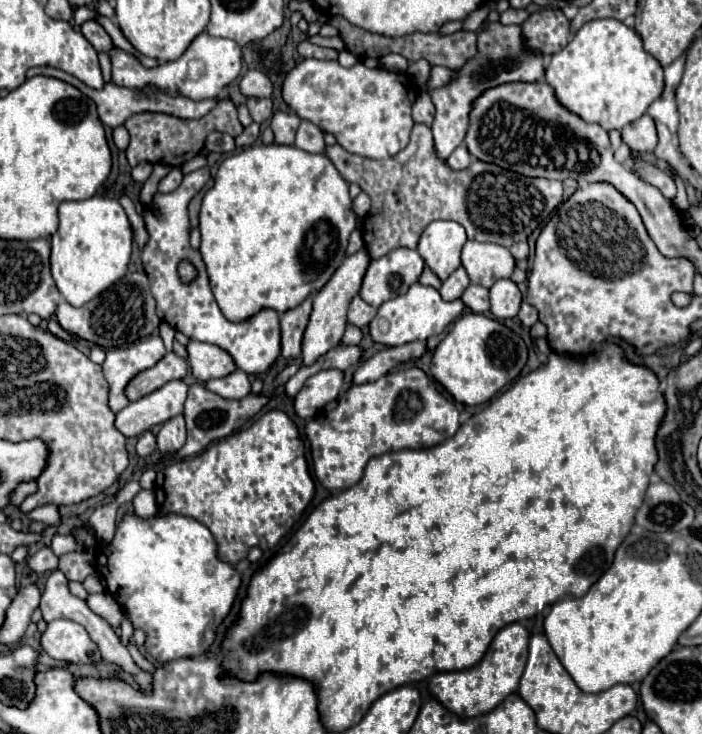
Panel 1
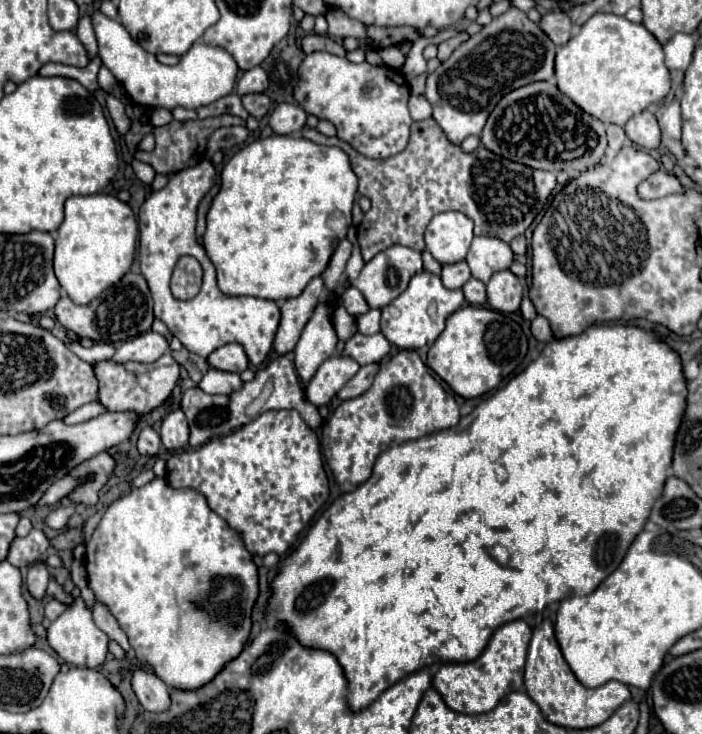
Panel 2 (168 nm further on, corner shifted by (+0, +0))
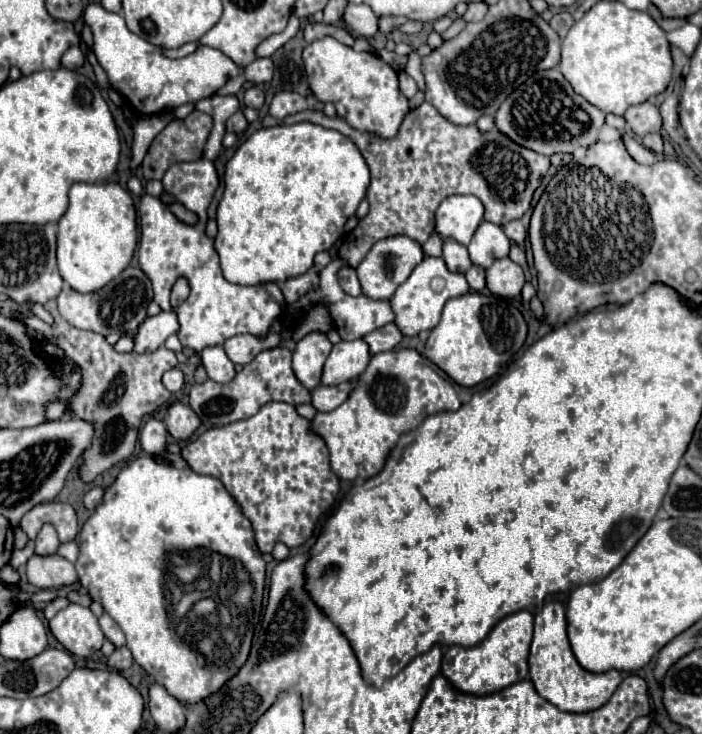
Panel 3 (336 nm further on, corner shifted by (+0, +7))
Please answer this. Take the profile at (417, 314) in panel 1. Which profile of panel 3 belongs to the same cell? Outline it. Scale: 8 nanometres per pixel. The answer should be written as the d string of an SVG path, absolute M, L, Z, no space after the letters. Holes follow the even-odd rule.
M425 257L409 275L409 279L399 285L399 289L395 291L393 299L391 299L391 309L395 313L395 325L399 327L399 331L405 337L415 337L421 331L431 331L439 319L441 319L441 311L447 299L459 297L469 293L469 285L465 281L465 275L461 273L451 273L445 267L445 261L441 257Z

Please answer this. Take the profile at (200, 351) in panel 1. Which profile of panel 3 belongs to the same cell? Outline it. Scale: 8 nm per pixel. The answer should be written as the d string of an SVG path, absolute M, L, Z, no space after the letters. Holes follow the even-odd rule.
M269 333L267 337L253 337L253 335L235 335L231 339L227 339L223 343L223 349L227 353L227 357L235 363L235 365L245 365L251 363L255 359L257 353L261 353L263 349L271 349L277 347L281 343L277 333Z

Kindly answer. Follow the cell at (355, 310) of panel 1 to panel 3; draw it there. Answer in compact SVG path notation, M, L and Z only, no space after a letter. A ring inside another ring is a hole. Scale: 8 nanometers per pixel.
M351 267L341 269L341 271L337 273L337 279L339 279L341 289L343 289L347 295L353 295L353 297L359 297L359 295L361 295L361 287L359 287L359 279L357 279L355 269L351 269Z

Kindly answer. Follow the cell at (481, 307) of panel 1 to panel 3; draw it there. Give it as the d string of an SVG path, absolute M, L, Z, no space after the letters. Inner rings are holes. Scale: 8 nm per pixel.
M473 265L473 267L465 273L465 279L467 279L467 283L469 283L469 287L471 287L473 291L483 291L483 289L485 289L485 269Z

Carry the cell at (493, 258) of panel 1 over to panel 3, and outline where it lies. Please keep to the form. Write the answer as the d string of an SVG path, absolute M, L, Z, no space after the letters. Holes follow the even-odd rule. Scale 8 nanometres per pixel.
M483 221L469 243L469 257L475 265L489 269L493 261L509 255L509 247L511 241L503 233L503 229L499 225Z

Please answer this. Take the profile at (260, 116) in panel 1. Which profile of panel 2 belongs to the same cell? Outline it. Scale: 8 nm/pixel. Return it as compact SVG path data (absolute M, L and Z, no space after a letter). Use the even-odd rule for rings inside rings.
M247 94L247 96L243 96L243 106L251 116L261 120L269 112L271 102L265 94Z

